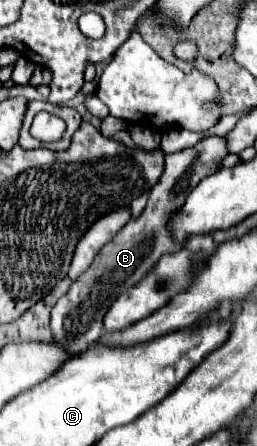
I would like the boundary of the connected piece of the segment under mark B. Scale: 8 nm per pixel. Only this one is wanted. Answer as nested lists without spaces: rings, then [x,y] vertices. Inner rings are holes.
[[[211,135],[201,139],[197,145],[167,153],[165,171],[159,183],[151,189],[147,207],[139,219],[131,219],[95,257],[93,265],[71,285],[69,293],[57,301],[51,311],[51,329],[53,339],[61,345],[65,343],[71,351],[79,353],[91,347],[103,335],[103,317],[111,303],[119,297],[121,289],[131,289],[139,283],[145,273],[155,265],[155,261],[165,253],[175,253],[183,249],[183,243],[175,243],[165,229],[169,215],[185,203],[189,191],[205,177],[215,173],[221,167],[221,161],[227,157],[227,135]]]

